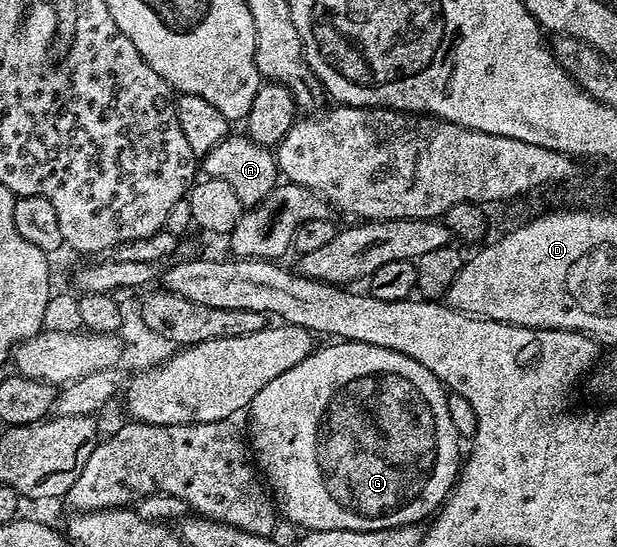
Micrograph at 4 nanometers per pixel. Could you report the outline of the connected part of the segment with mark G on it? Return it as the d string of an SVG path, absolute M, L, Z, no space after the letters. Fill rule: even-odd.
M339 339L334 343L323 344L312 349L308 357L301 359L301 363L297 363L297 367L289 367L289 371L285 371L285 375L277 375L277 379L273 379L273 383L265 383L265 387L261 387L261 391L257 391L257 395L249 406L249 414L251 413L249 449L253 454L253 461L257 466L258 472L265 478L266 484L273 494L273 500L277 506L278 512L282 514L282 516L284 513L293 524L300 525L300 530L303 531L310 531L312 529L316 529L317 531L333 531L334 529L344 529L345 531L381 531L389 527L418 525L424 522L426 520L424 518L427 516L427 518L430 518L432 514L443 505L447 497L450 496L452 489L455 488L455 483L461 468L461 453L459 457L459 444L461 444L461 438L457 430L453 427L453 419L449 419L449 407L447 406L448 390L445 388L442 381L438 381L438 379L436 379L436 377L434 377L425 367L421 367L421 363L417 363L417 359L409 359L409 355L401 355L397 351L389 351L385 347L373 347L369 343L361 343L360 341L345 341Z

